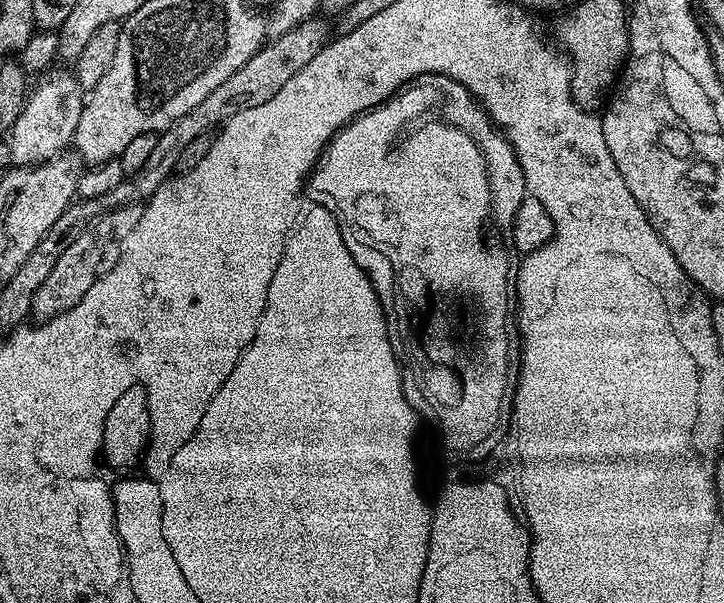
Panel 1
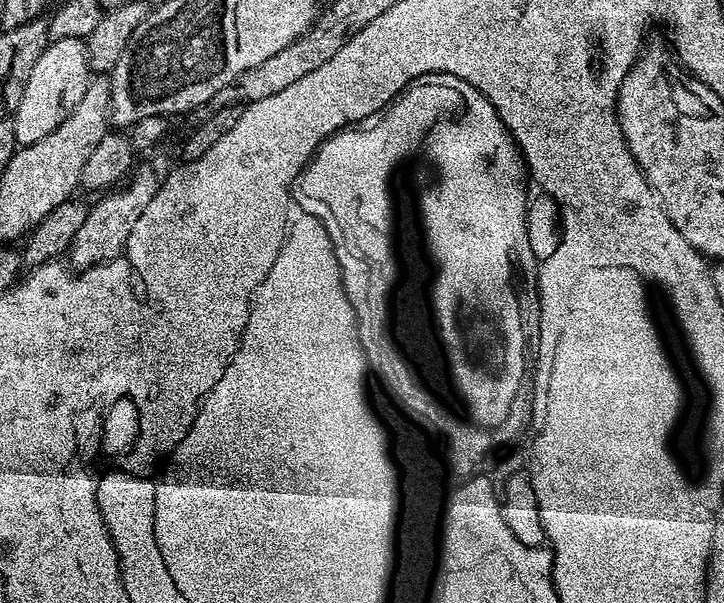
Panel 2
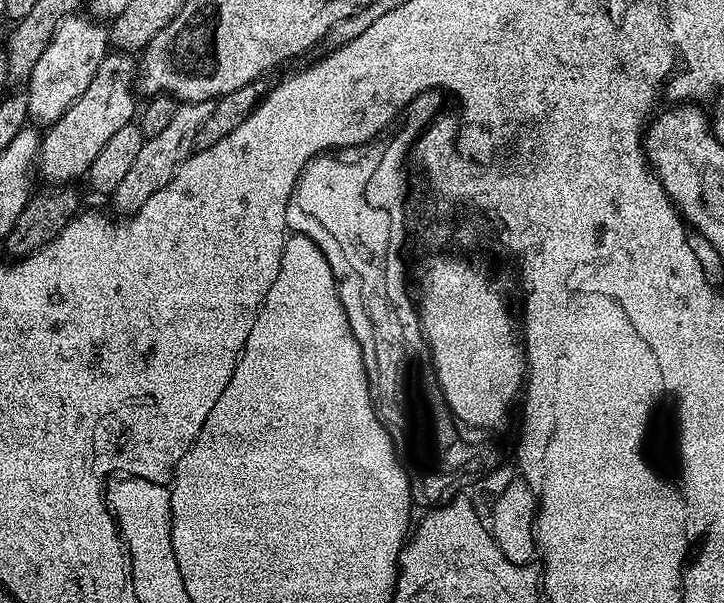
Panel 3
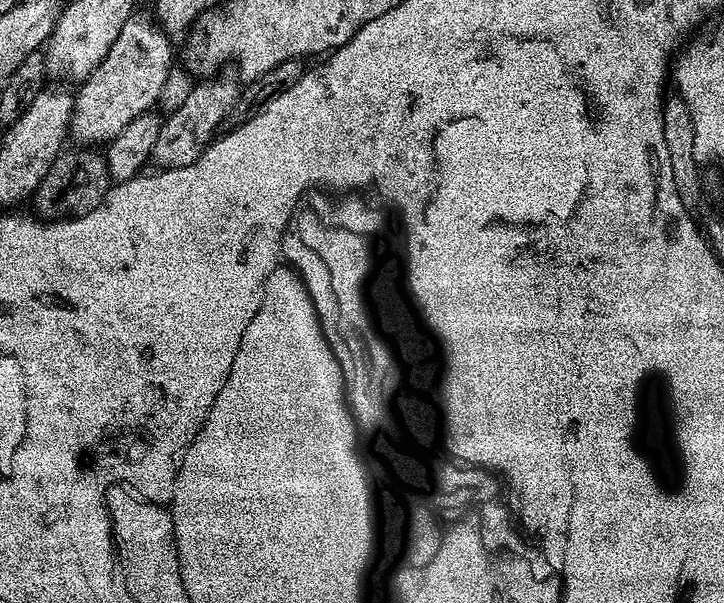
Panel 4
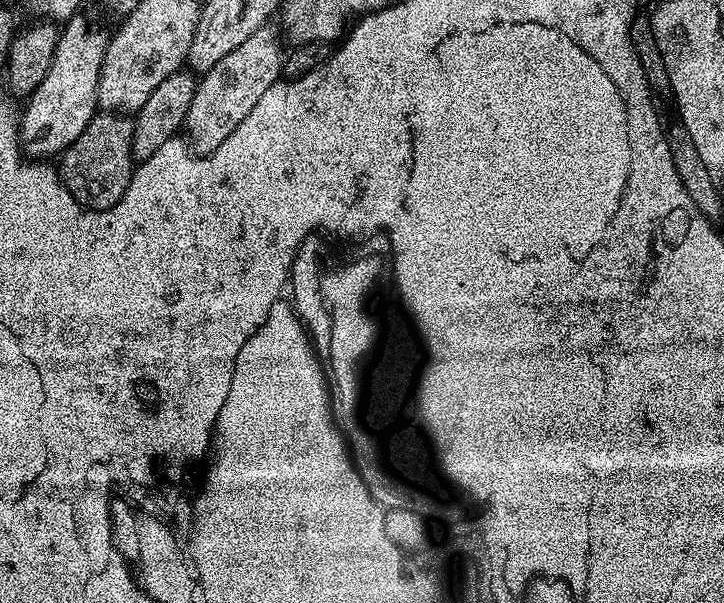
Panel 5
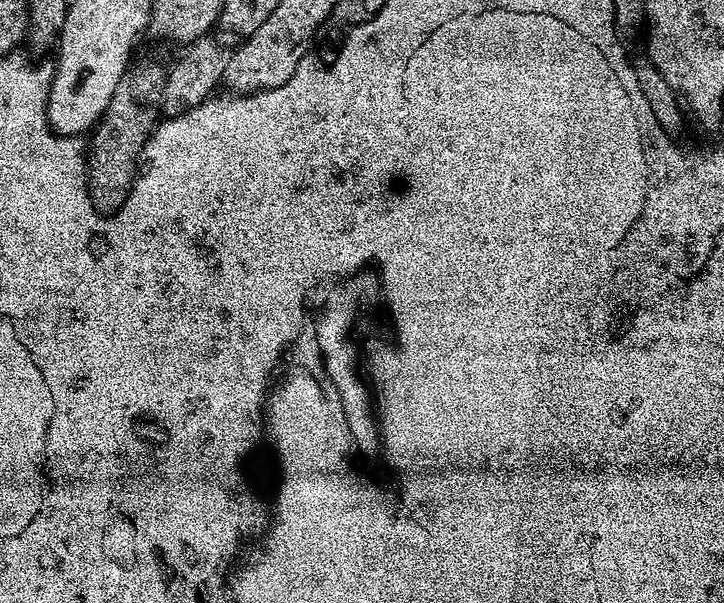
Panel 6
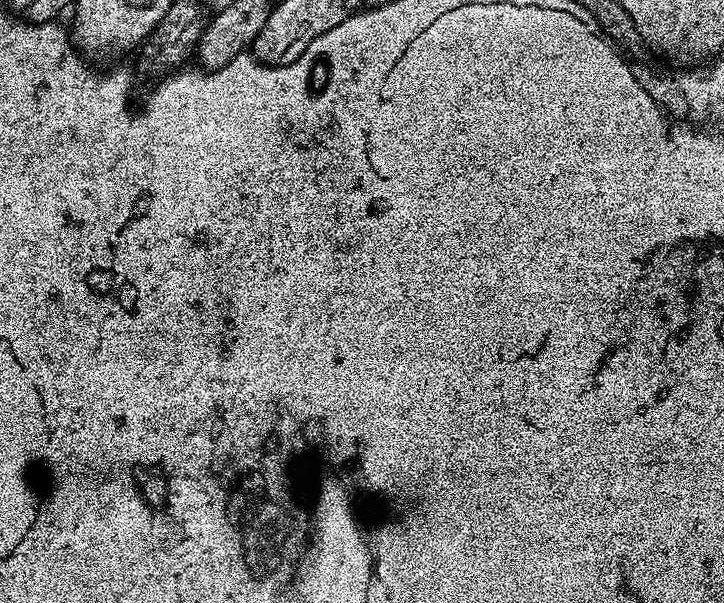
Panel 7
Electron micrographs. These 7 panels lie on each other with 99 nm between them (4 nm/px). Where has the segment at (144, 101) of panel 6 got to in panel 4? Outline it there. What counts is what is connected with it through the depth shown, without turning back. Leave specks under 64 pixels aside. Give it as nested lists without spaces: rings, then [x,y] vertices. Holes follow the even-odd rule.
[[[88,146],[76,150],[80,152],[68,151],[61,151],[56,157],[50,170],[46,170],[46,178],[42,178],[42,182],[36,187],[30,200],[30,204],[36,207],[33,208],[35,215],[48,222],[94,210],[104,201],[104,196],[110,190],[108,162],[101,153],[100,156],[96,153],[99,151]]]

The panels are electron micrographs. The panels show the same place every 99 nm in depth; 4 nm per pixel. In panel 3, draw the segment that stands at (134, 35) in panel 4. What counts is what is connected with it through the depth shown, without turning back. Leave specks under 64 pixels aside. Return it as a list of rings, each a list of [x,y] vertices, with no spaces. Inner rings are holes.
[[[120,50],[109,51],[104,61],[98,66],[94,78],[90,78],[90,86],[82,90],[82,94],[43,133],[40,141],[40,154],[38,157],[39,175],[52,180],[53,185],[64,186],[69,182],[85,175],[88,167],[98,158],[98,150],[110,142],[111,136],[122,130],[122,126],[133,123],[138,116],[134,81],[138,76],[138,64],[131,55]],[[132,88],[133,92],[132,93]],[[136,95],[136,96],[135,96]],[[48,132],[48,133],[47,133]]]

